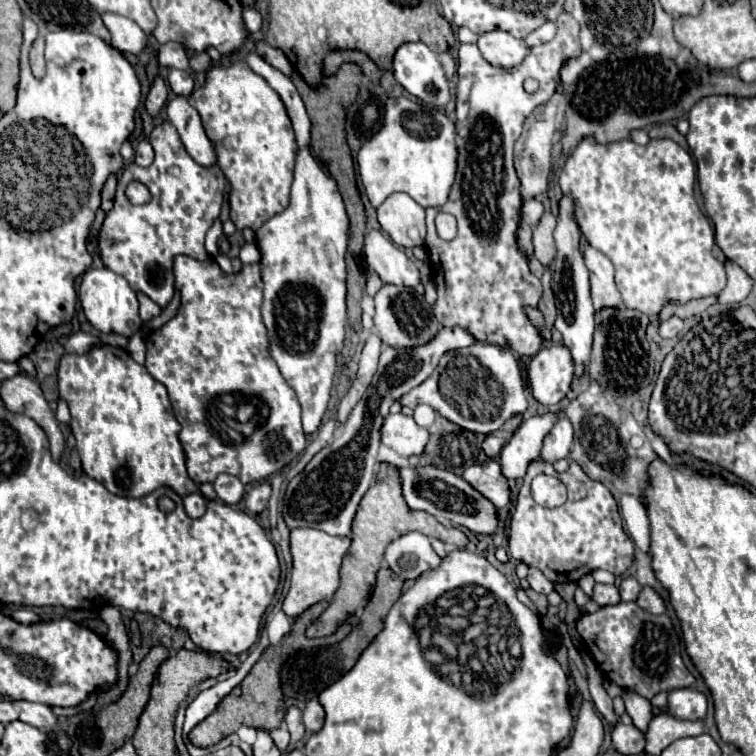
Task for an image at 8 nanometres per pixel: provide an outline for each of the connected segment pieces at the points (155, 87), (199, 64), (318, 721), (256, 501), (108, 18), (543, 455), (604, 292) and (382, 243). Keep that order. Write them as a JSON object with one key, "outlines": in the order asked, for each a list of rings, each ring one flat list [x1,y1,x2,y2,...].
{"outlines":[[[156,77,154,83,152,83,152,87,150,87,150,93,148,93,148,97,146,97,146,111,148,111,152,117,158,117,158,113,160,113,160,109,164,107,166,99,168,99,168,89,166,89,162,77]],[[200,53,200,55,194,55,190,59,190,69,194,73,204,73,204,71,210,69,210,65,212,65,212,59,210,59,208,53]],[[310,699,308,701,308,705,304,709,304,725,312,733,322,729,322,725,324,725,324,709,322,709,318,699]],[[264,481,264,483,254,483,252,489,244,495,246,509,248,509,250,513,254,513,254,515,262,513,262,511,266,509,266,505,268,505,270,493,272,493,272,489,270,489,270,483,268,483,268,481]],[[106,13,102,15,102,21,106,25,106,29,112,35,112,47,118,51,130,51,136,53,136,41,134,41,134,23,128,21,122,15,114,15,114,13]],[[562,417,556,421,552,431,544,437,538,459,546,463,556,463,558,459,568,457,570,447,572,447,572,423,566,417]],[[584,245,584,261,590,271,590,285,592,285,592,301,594,307,600,311,604,307,622,309,624,301,620,297,620,291,614,283,614,265,604,257,604,253,592,249,590,245]],[[376,229,368,231,364,241,364,253,368,267,376,271,384,283,406,285,406,287,416,287,420,283,416,263,410,257,406,257,406,253,398,249,380,231]]]}

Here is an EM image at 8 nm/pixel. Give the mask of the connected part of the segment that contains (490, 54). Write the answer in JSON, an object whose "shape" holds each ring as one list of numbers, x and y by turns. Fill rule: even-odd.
{"shape":[[504,31,482,33,478,39,478,49,490,65,502,69,512,69,520,65,528,55,528,45]]}

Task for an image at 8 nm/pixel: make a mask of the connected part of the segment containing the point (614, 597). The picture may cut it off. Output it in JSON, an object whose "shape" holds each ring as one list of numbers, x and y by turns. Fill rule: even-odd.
{"shape":[[596,583,594,585,594,597,592,597,600,607,602,605,616,605,620,601,620,593,614,585,602,585]]}

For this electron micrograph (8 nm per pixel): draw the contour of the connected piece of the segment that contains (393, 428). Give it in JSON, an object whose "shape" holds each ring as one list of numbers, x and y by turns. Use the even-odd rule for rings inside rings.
{"shape":[[404,413,388,415,382,429,382,443,402,457,422,455,428,443,428,431]]}

